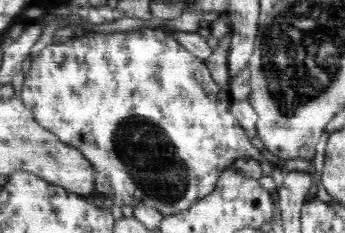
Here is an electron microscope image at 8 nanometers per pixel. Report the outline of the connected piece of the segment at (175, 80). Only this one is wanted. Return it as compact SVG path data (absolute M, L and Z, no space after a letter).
M142 26L129 32L96 32L79 37L78 41L66 41L66 45L48 43L40 55L36 55L30 63L29 70L25 73L24 84L20 96L24 105L32 112L34 119L48 131L56 134L62 143L80 150L95 167L95 187L97 191L106 195L118 205L144 204L158 211L162 215L172 215L189 208L195 201L210 195L216 187L217 179L221 171L232 165L238 158L254 158L260 162L262 176L270 176L276 185L282 185L284 172L280 168L271 165L270 161L261 154L248 138L247 133L239 124L239 121L231 114L230 93L222 90L210 76L210 70L206 63L189 53L186 48L175 38L172 33L156 28Z

